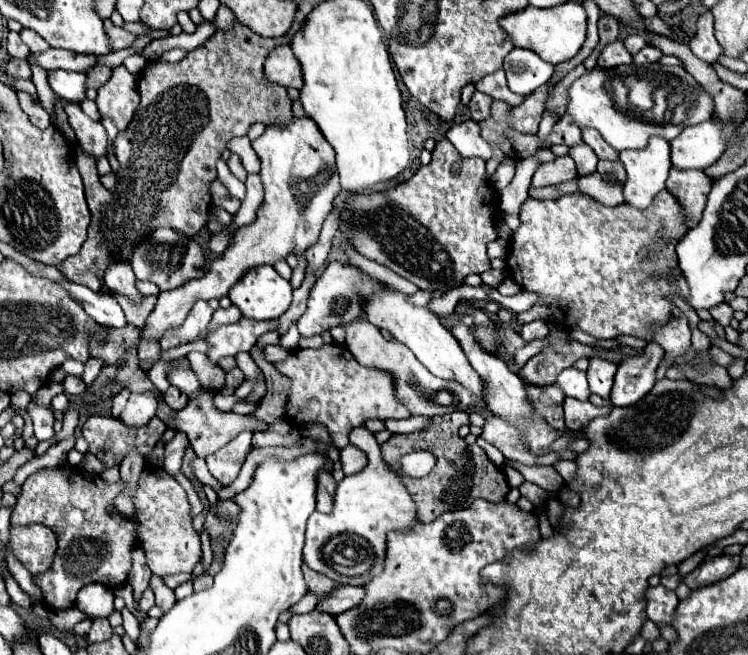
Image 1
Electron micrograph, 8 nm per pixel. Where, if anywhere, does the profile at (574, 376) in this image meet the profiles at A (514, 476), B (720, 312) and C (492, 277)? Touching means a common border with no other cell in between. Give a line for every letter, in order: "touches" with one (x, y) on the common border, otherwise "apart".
A: apart
B: apart
C: apart

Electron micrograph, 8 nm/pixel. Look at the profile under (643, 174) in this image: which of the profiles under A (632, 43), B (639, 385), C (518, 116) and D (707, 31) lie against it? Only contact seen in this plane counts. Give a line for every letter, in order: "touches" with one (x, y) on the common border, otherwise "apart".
A: apart
B: apart
C: apart
D: apart

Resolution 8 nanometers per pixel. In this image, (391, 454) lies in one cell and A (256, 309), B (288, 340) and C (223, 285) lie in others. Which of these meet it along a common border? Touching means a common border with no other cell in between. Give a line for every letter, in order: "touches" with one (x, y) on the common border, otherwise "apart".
A: apart
B: apart
C: apart

